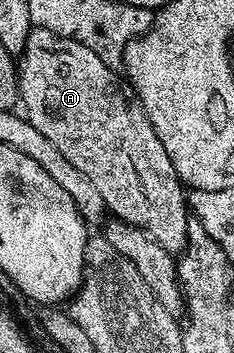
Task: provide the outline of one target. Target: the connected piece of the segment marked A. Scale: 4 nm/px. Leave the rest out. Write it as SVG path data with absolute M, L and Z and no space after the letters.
M32 29L17 62L19 95L23 112L41 136L52 141L61 156L78 168L100 193L108 211L122 222L141 228L157 244L174 254L187 246L189 204L183 183L173 168L165 146L138 101L125 89L120 75L89 52L85 44L57 36L48 30Z

